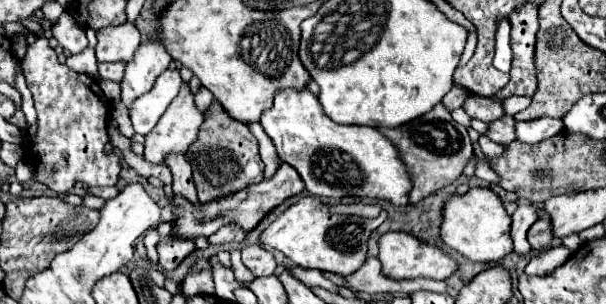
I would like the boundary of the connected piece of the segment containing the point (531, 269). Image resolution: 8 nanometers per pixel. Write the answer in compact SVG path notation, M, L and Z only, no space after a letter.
M557 245L557 247L545 249L539 255L531 257L531 261L529 261L524 271L527 275L547 275L553 269L557 269L559 265L563 265L569 257L571 257L571 251L565 245Z

